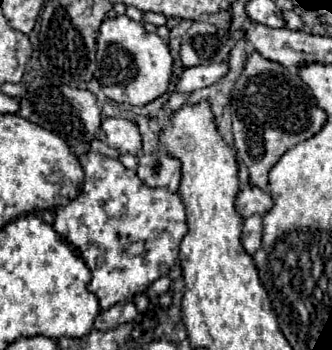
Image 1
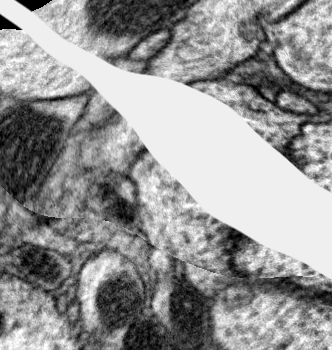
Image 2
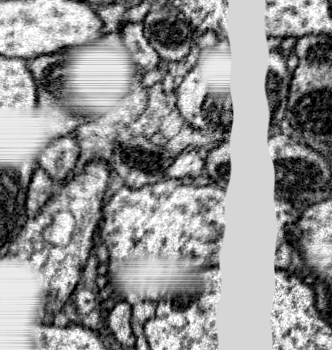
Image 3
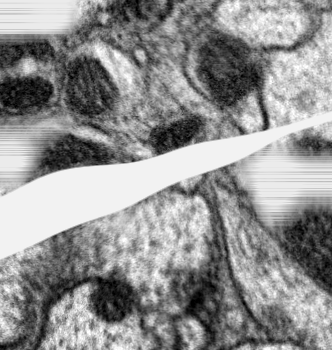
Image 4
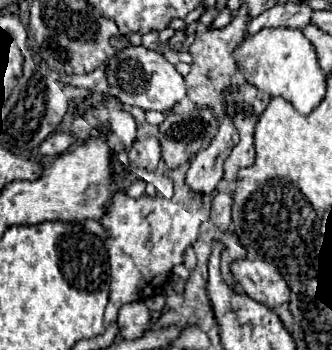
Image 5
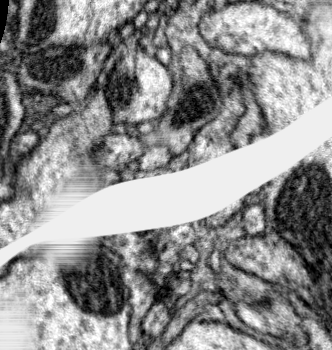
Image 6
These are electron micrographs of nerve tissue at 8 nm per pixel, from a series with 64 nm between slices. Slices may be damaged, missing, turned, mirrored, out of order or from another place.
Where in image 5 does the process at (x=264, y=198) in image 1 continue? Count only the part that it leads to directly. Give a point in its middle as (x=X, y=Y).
(x=203, y=174)

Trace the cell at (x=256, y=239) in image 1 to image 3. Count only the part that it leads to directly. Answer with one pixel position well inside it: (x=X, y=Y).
(x=42, y=188)

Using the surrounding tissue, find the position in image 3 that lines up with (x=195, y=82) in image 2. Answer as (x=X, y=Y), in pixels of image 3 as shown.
(x=103, y=211)

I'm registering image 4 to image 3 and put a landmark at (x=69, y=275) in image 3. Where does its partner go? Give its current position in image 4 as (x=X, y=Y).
(x=249, y=290)

